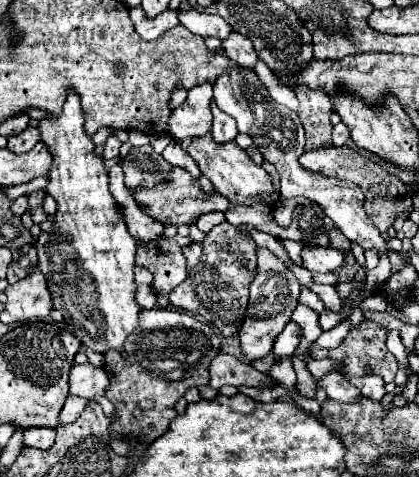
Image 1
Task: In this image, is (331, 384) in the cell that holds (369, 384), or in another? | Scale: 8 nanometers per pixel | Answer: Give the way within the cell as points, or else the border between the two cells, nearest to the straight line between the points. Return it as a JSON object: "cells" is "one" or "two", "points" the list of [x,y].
{"cells":"two","points":[[349,377],[350,382],[355,387],[358,387],[362,391],[362,394],[364,396]]}

